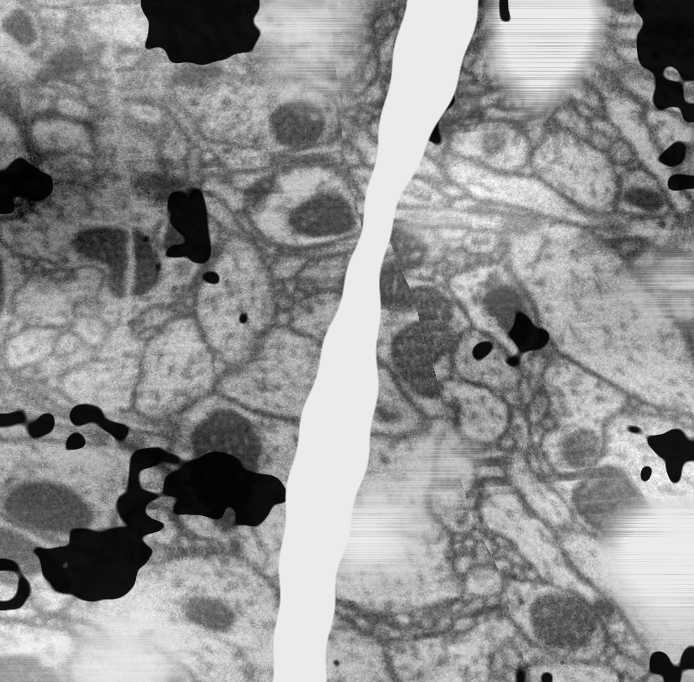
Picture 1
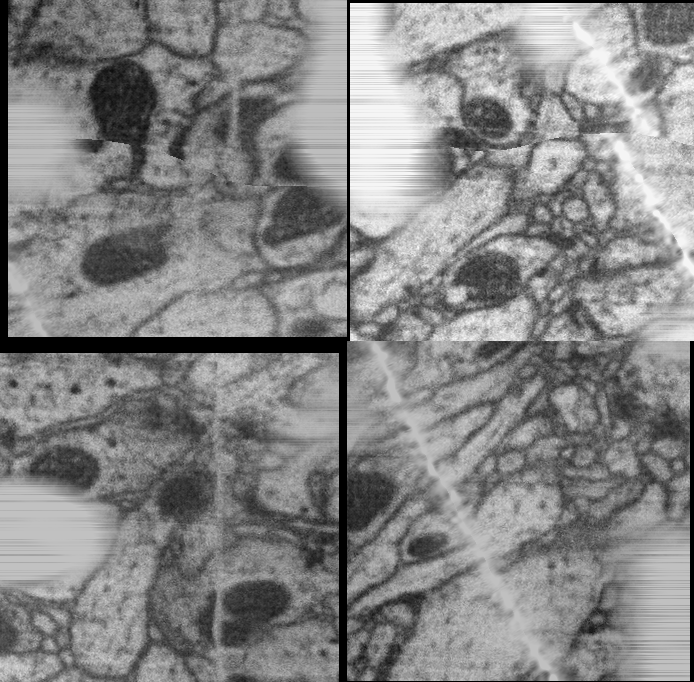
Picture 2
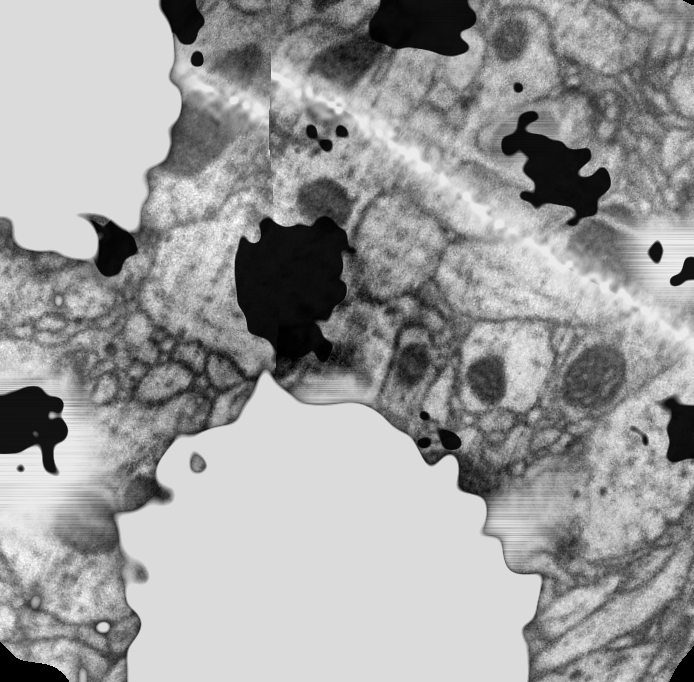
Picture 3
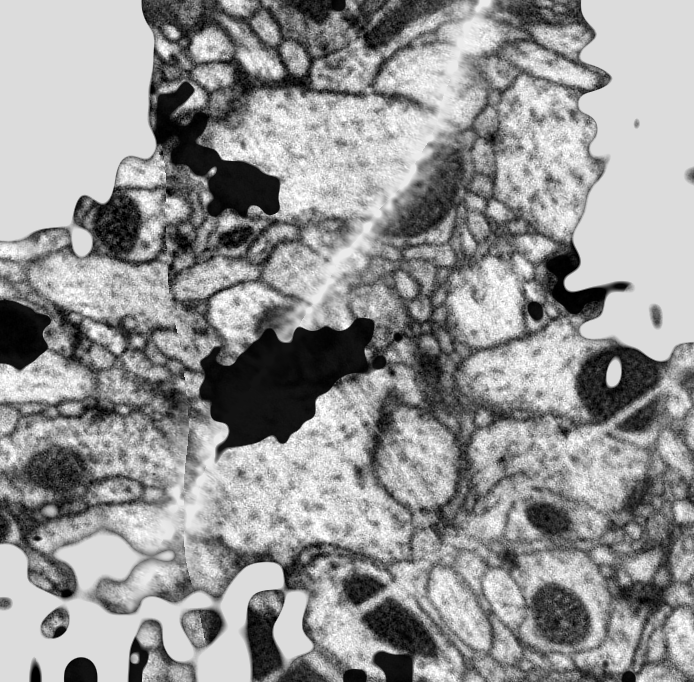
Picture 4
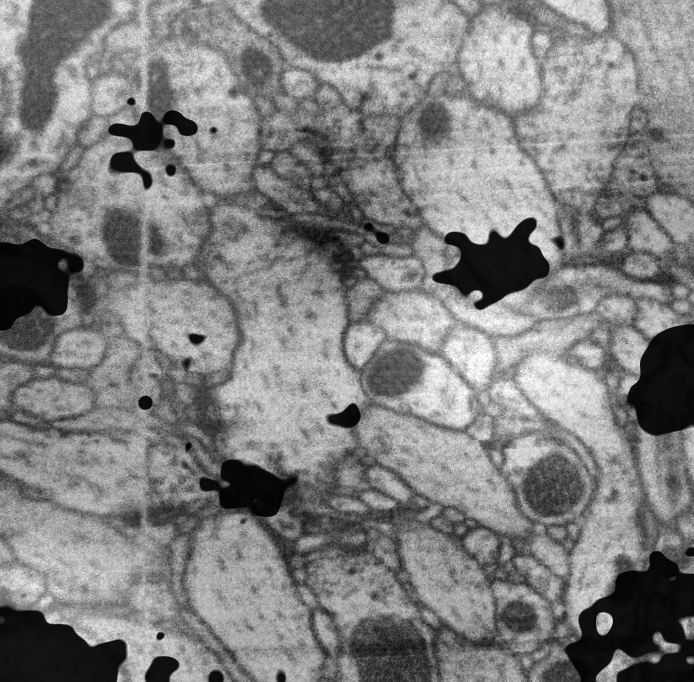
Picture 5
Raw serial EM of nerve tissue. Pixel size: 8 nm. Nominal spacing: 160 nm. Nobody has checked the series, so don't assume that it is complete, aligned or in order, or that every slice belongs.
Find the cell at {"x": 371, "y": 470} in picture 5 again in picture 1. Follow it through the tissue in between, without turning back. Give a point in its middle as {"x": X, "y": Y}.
{"x": 503, "y": 510}

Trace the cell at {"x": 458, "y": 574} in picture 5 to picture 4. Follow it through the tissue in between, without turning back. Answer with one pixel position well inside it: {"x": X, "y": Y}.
{"x": 14, "y": 376}

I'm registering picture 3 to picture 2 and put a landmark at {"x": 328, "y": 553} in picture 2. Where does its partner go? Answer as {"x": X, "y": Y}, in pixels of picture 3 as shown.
{"x": 616, "y": 100}

